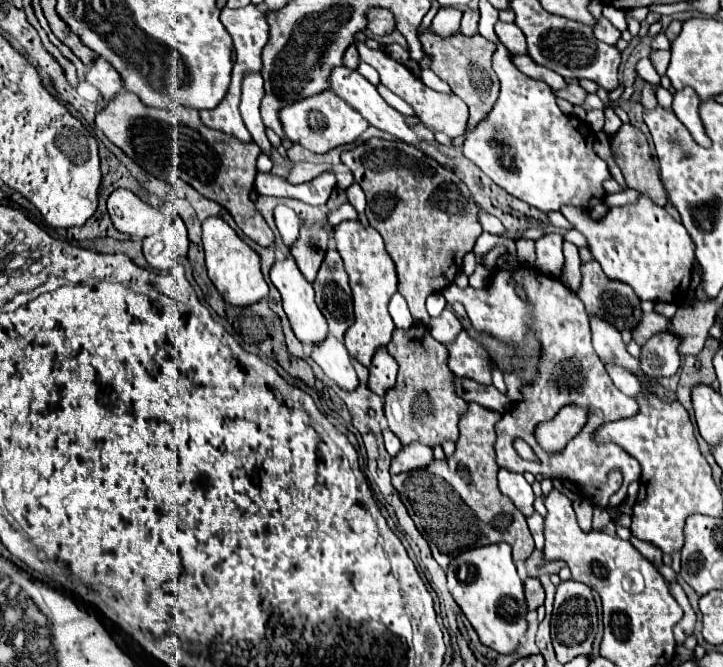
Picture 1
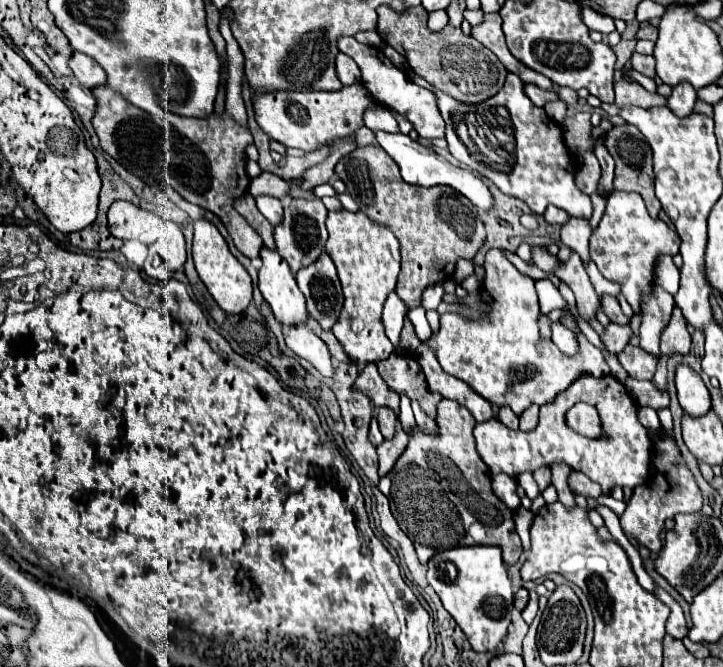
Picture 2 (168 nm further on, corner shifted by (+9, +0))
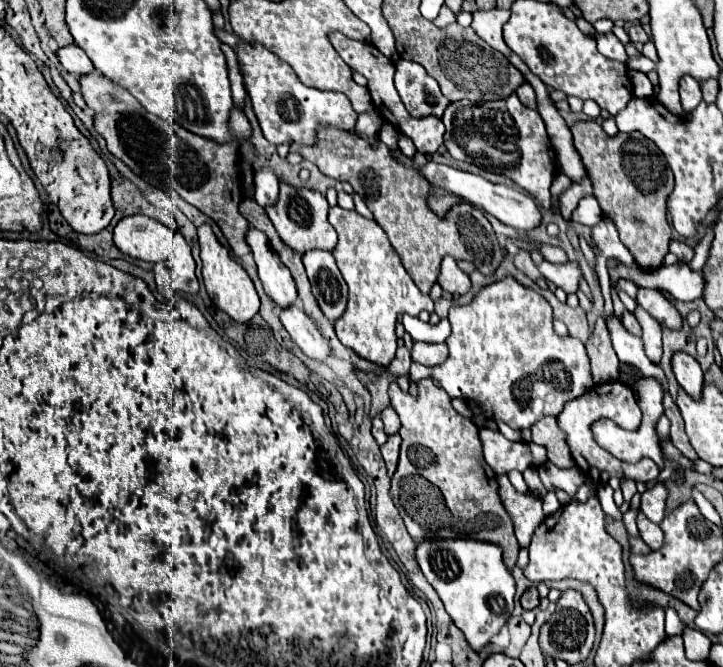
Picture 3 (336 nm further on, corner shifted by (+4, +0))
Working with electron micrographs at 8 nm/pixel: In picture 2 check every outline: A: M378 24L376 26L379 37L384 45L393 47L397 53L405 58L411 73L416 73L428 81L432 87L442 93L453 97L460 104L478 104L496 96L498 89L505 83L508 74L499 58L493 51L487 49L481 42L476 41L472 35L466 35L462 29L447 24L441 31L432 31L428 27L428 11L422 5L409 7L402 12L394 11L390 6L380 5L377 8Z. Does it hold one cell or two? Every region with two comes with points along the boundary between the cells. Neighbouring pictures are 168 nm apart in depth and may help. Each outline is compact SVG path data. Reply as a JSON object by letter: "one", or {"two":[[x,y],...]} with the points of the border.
{"A":"one"}

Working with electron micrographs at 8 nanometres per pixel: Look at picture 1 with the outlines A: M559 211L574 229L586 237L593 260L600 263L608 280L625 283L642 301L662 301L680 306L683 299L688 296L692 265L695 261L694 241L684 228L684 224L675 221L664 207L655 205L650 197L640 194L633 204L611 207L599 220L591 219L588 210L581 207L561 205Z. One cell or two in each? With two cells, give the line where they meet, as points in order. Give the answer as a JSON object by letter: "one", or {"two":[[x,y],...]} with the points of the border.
{"A":"one"}

